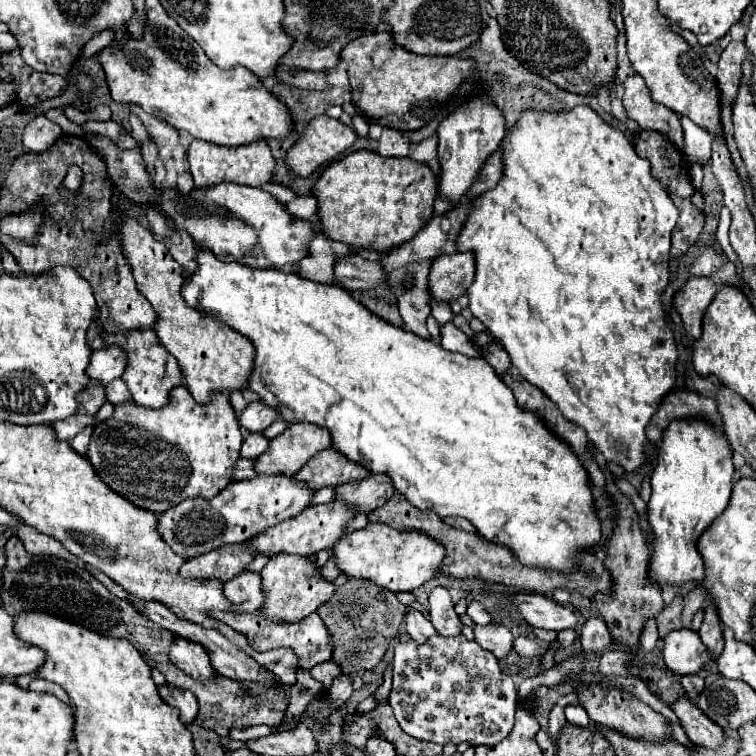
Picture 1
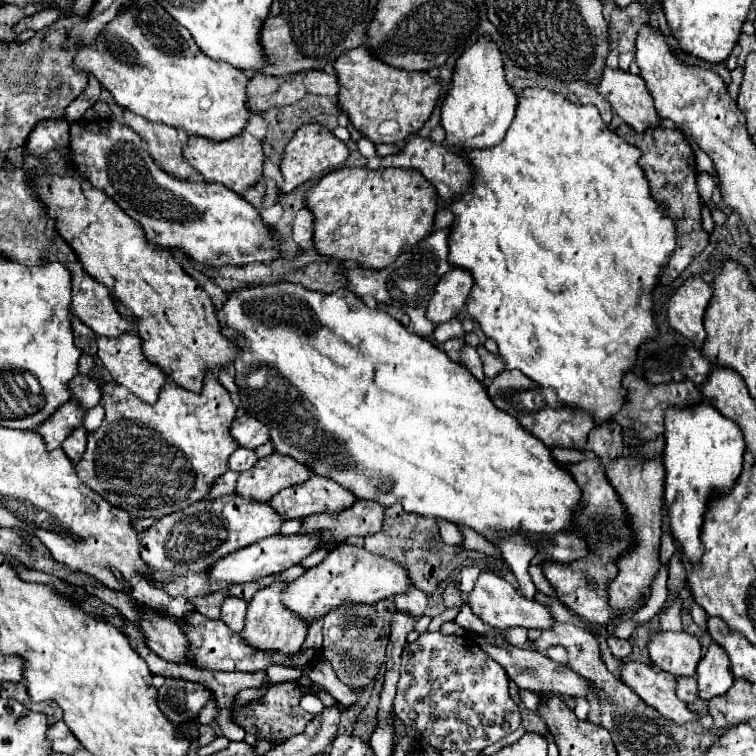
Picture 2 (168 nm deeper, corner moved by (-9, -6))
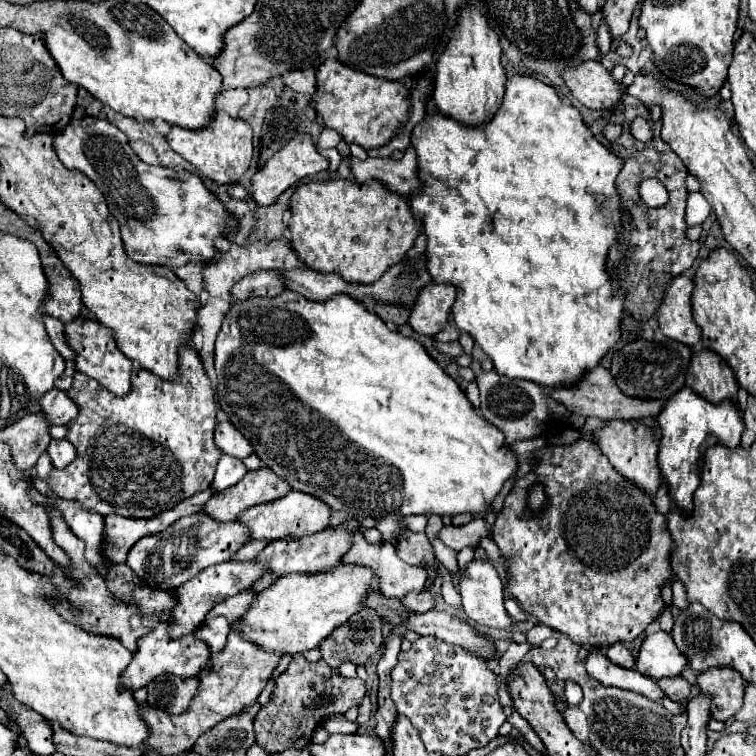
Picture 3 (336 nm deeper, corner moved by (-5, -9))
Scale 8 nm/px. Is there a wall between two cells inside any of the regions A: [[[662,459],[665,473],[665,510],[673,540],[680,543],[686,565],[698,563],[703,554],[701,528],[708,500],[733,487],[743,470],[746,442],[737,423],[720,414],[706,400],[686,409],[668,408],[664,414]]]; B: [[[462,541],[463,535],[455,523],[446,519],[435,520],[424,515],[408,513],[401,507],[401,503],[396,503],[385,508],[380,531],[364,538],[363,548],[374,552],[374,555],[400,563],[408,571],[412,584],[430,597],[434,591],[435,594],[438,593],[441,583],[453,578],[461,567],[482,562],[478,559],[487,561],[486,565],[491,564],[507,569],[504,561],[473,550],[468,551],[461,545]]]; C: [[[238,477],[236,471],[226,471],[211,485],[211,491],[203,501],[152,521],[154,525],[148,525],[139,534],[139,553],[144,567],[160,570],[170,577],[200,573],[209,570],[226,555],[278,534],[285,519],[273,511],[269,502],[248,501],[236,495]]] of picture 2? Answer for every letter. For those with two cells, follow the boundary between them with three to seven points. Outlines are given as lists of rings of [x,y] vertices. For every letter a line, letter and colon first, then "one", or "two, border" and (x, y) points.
A: one
B: two, border (436, 520), (435, 525), (438, 528), (439, 536), (446, 543), (461, 545)
C: two, border (234, 494), (223, 494), (214, 499), (206, 499)

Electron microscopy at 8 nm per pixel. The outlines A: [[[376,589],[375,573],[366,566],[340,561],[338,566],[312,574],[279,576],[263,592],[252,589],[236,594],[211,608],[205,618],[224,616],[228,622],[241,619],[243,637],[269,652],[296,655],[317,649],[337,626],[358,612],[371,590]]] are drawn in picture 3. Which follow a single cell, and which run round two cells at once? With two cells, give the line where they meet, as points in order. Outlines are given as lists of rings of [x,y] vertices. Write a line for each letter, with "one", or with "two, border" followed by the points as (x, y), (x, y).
A: two, border (259, 593), (249, 606), (241, 618)

